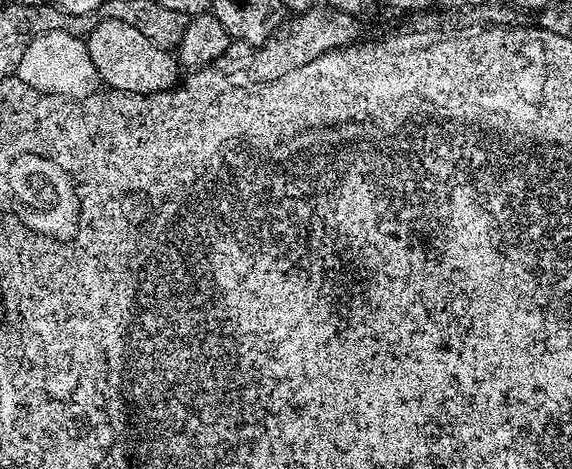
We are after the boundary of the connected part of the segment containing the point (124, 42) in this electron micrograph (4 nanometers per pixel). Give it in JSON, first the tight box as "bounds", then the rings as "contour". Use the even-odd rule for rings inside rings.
{"bounds":[84,19,180,96],"contour":[[[99,19],[95,28],[85,37],[84,47],[92,58],[99,81],[107,89],[147,96],[173,88],[179,83],[180,65],[175,53],[144,38],[144,34],[140,34],[140,30],[136,30],[129,19]]]}

